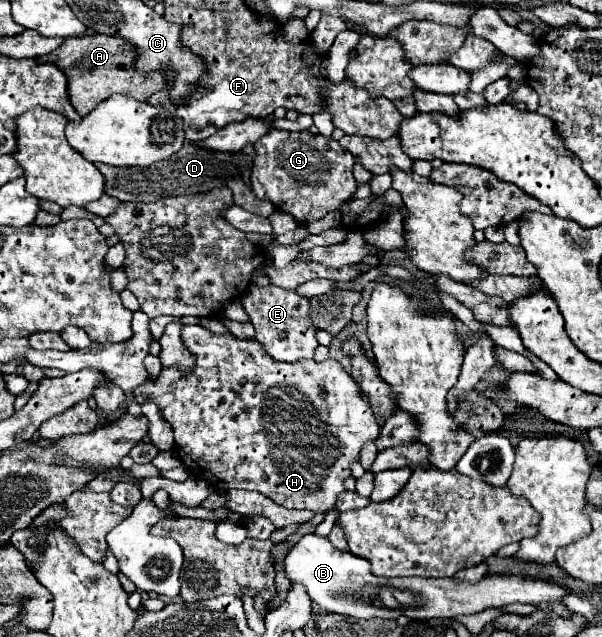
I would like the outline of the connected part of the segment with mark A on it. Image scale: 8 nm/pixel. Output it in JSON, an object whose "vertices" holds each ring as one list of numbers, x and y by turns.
{"vertices":[[96,33,96,35,76,37,76,39,64,39,64,43,56,51,38,57,38,61,54,63,66,75,72,107,84,117,88,115,88,111,92,111,92,107,96,107,96,103,108,99,114,93,132,97,136,101,146,101,152,93,164,89,164,77,158,73,152,75,138,73,132,65,134,57,136,53,126,41]]}

